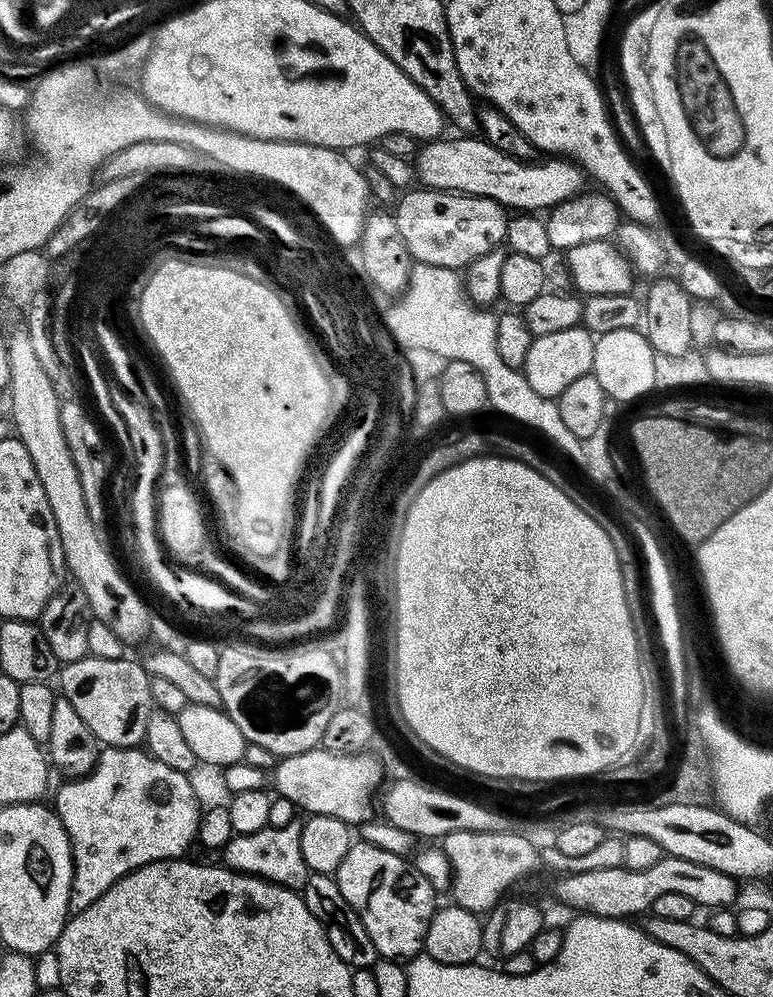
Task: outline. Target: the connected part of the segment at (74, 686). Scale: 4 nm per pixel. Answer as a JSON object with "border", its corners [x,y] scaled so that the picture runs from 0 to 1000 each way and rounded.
{"border":[[[107,658],[101,660],[101,664],[82,667],[75,674],[76,682],[76,697],[85,704],[91,704],[91,708],[96,708],[96,713],[106,719],[106,724],[111,724],[111,728],[116,728],[116,736],[122,736],[131,747],[142,750],[180,750],[185,747],[189,724],[194,724],[194,716],[199,713],[199,707],[194,696],[197,679],[191,677],[180,661],[154,662],[153,660]]]}

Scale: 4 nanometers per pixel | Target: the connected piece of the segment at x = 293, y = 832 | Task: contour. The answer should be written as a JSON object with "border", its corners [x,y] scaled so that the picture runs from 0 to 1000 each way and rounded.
{"border":[[[380,821],[371,828],[345,828],[326,837],[307,836],[287,852],[291,870],[304,875],[336,879],[342,883],[354,884],[356,887],[367,888],[373,892],[389,894],[401,878],[391,858],[391,827],[387,821]]]}

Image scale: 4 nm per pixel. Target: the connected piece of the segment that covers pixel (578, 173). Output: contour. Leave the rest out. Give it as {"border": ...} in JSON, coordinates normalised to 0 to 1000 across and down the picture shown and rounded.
{"border":[[[596,135],[592,140],[577,139],[552,141],[536,157],[537,180],[550,189],[627,197],[657,211],[713,211],[739,197],[752,196],[750,188],[758,182],[750,165],[734,158],[709,158],[705,164],[696,164],[656,156],[625,138]]]}

